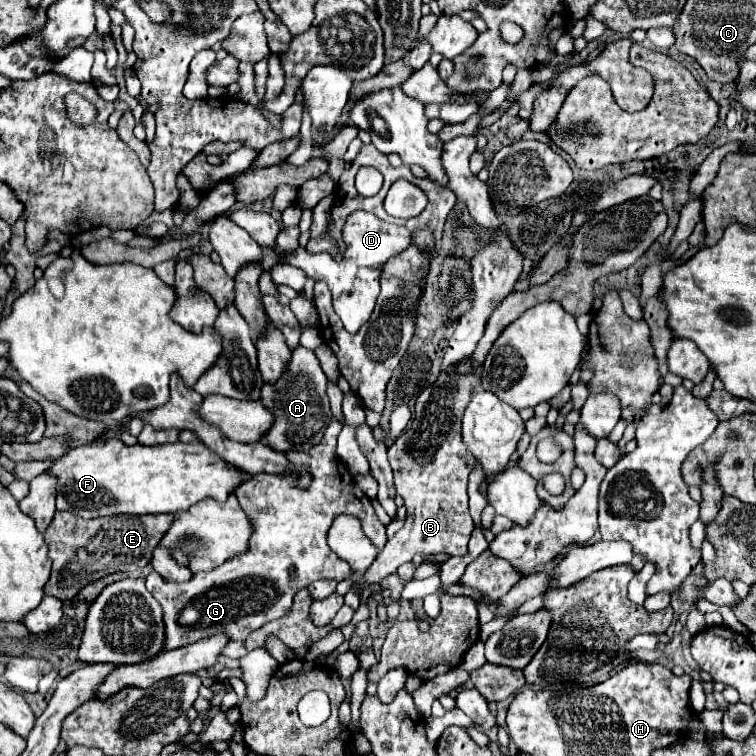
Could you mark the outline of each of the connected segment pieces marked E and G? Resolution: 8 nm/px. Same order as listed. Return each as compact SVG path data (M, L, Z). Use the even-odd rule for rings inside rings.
M56 512L44 540L50 548L52 574L44 586L44 594L60 600L70 600L86 584L114 572L134 572L150 562L150 556L162 536L172 526L172 514L152 516L110 516L82 520L68 512Z
M333 418L320 444L310 452L286 452L290 464L310 472L312 482L308 488L298 486L296 474L258 474L238 486L238 502L252 522L252 536L244 554L228 558L210 572L194 574L186 584L164 582L156 572L146 576L146 588L160 602L164 614L164 650L192 644L214 632L226 632L230 640L246 640L250 632L286 616L292 610L292 596L314 580L348 578L348 562L340 560L326 542L328 530L340 514L358 518L362 532L382 550L386 544L386 528L376 518L370 500L360 498L360 492L352 484L352 474L336 456L336 437L340 431L339 422ZM290 568L296 570L298 578L294 594L290 592L290 584L286 584L286 580L290 580ZM192 604L194 610L190 610ZM184 612L188 612L188 620L182 618Z

